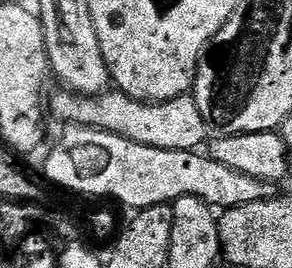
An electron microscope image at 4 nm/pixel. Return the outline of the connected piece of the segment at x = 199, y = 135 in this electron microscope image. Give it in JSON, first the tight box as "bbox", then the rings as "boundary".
{"bbox":[51,90,210,152],"boundary":[[[67,90],[61,93],[61,96],[56,96],[53,100],[51,97],[51,111],[53,108],[62,119],[68,120],[64,122],[71,122],[76,126],[100,128],[103,132],[113,132],[139,144],[183,152],[197,151],[201,147],[199,144],[203,145],[210,136],[208,124],[202,118],[196,100],[191,94],[179,96],[166,104],[149,104],[130,98],[119,90],[105,91],[95,98],[73,94]]]}

